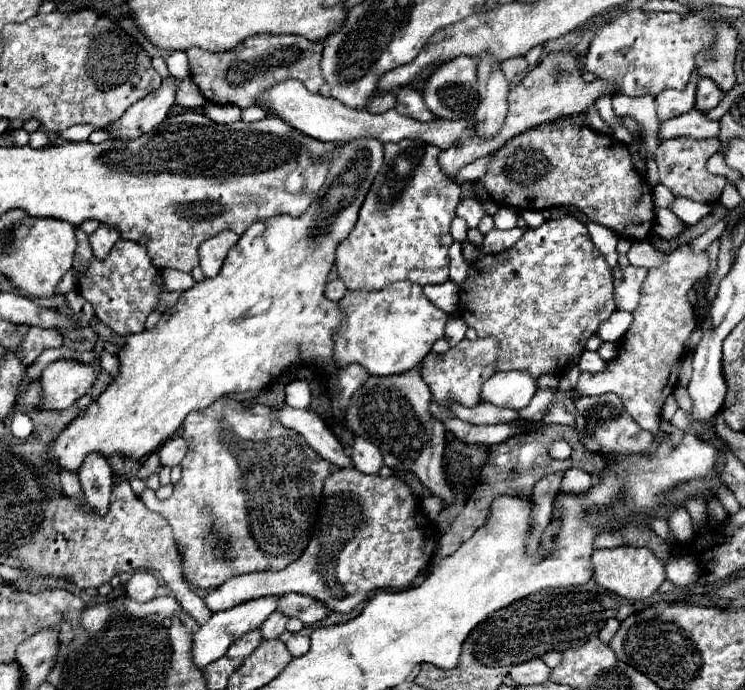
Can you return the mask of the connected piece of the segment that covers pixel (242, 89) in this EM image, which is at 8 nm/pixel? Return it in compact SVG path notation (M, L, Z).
M259 35L245 39L241 47L225 53L209 53L191 47L187 57L191 65L191 79L209 103L249 107L259 105L257 99L281 79L299 79L311 93L319 93L321 85L325 83L319 67L321 53L321 41L309 41L297 35Z

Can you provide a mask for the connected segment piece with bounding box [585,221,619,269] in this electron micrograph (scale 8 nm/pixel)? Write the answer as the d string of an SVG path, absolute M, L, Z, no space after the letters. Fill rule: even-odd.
M587 221L585 225L587 225L587 229L589 229L589 235L593 237L595 247L605 255L607 263L615 269L615 267L617 267L617 251L615 251L615 245L617 245L617 239L619 239L619 237L617 237L615 233L611 233L609 229L599 227L599 225L593 223L593 221Z

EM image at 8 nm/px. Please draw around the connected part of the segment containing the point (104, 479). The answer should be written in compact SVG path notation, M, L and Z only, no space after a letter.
M93 453L93 455L87 455L85 461L81 463L79 471L79 481L81 481L81 487L83 487L83 493L85 493L85 499L89 501L89 507L93 511L101 511L105 513L107 511L107 505L109 505L109 493L111 493L111 467L109 463L105 461L105 457Z

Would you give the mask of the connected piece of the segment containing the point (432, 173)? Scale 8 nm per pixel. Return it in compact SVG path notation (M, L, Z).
M411 139L385 145L383 167L369 187L369 193L359 211L359 219L349 237L341 241L335 251L337 275L349 291L377 291L405 279L417 285L445 283L449 279L447 249L453 243L449 225L455 217L455 207L459 203L461 189L453 181L445 179L445 175L441 173L437 165L439 153L441 149L437 149L435 145Z

